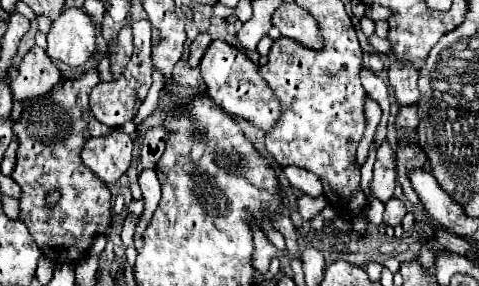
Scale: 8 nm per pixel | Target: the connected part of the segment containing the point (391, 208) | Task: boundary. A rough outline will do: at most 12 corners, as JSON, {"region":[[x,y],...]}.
{"region":[[387,201],[385,225],[401,225],[407,209],[403,201]]}

